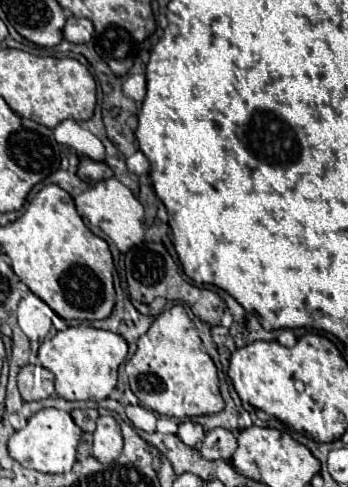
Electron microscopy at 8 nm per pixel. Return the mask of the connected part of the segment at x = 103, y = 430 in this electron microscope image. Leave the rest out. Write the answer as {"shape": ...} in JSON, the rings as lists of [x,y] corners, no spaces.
{"shape":[[[112,415],[98,417],[96,431],[94,431],[94,445],[92,457],[102,463],[112,463],[122,453],[122,431],[118,421]]]}

